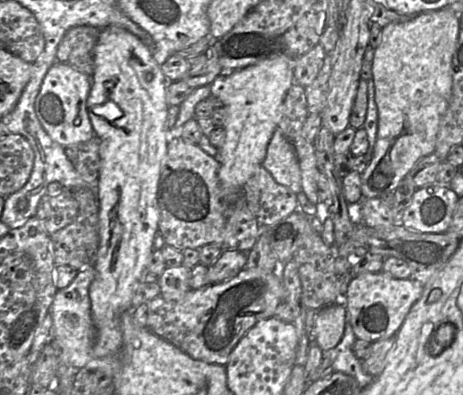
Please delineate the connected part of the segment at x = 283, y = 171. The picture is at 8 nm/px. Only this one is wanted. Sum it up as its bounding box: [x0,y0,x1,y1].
[262,128,302,194]

